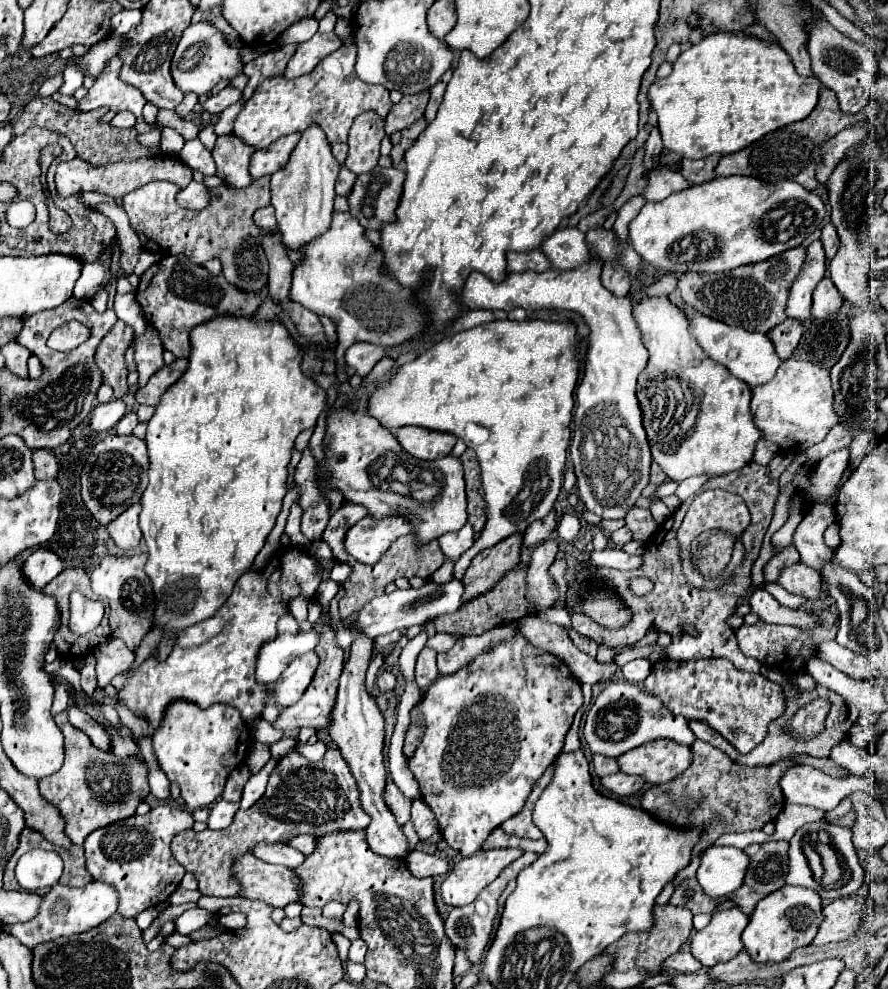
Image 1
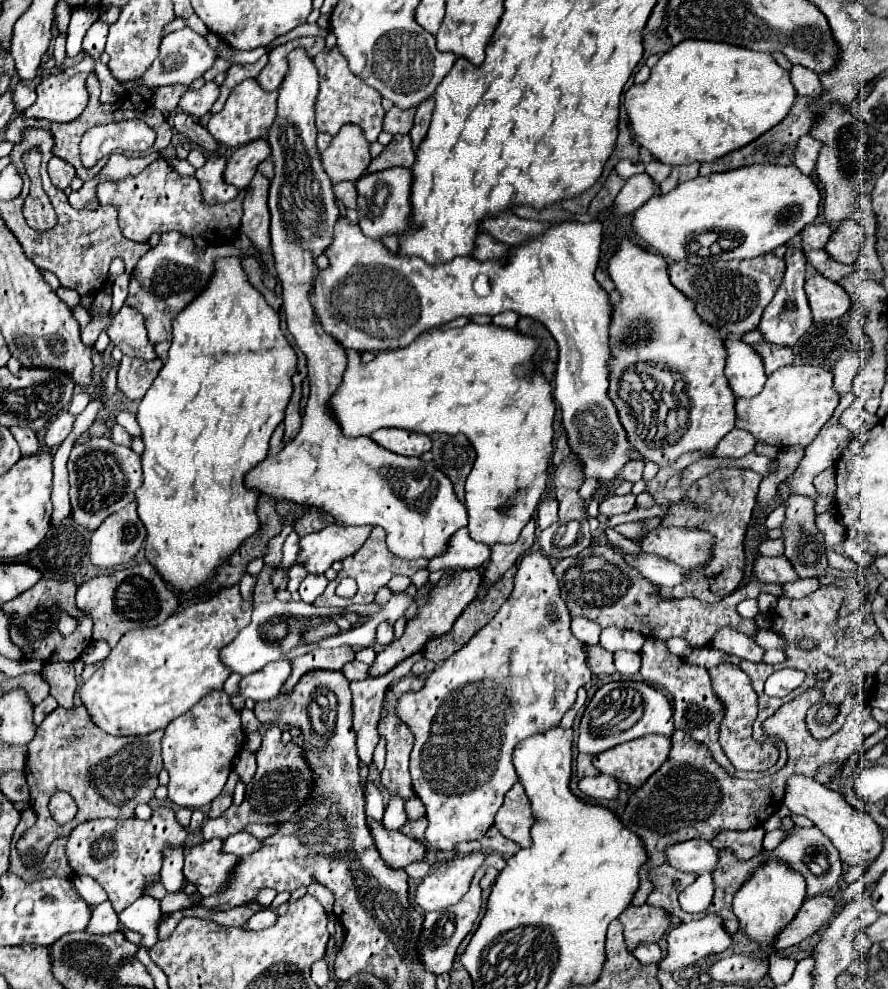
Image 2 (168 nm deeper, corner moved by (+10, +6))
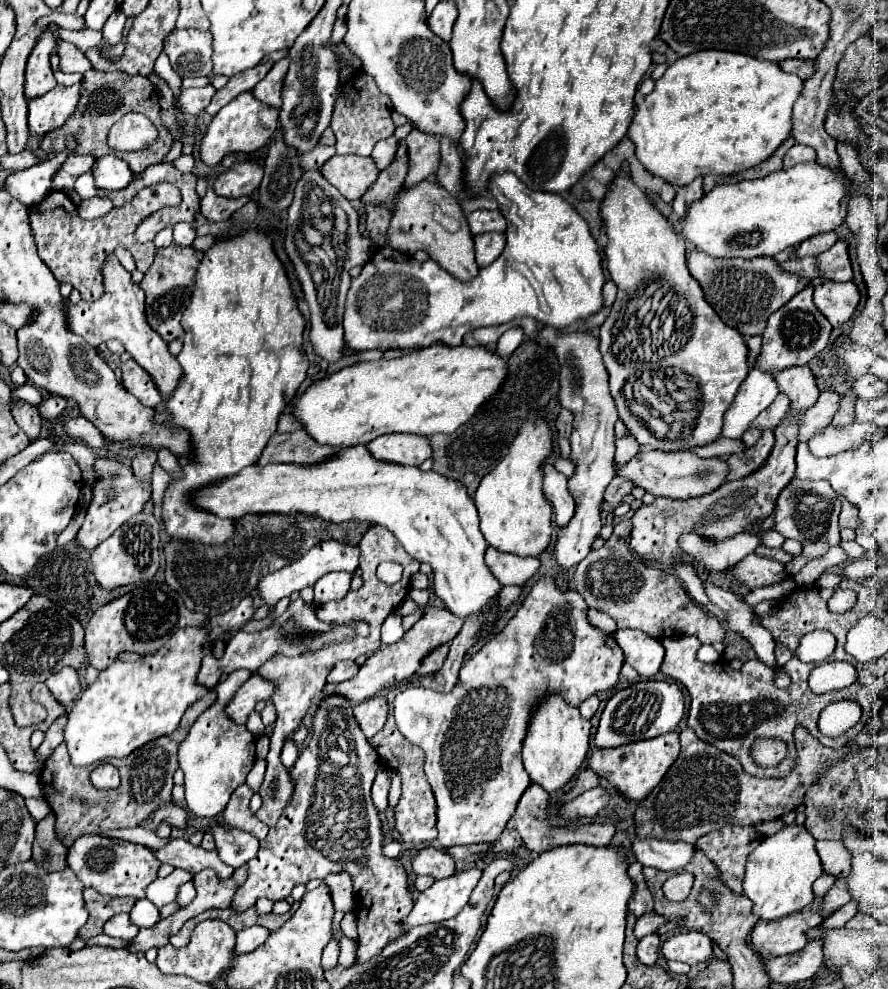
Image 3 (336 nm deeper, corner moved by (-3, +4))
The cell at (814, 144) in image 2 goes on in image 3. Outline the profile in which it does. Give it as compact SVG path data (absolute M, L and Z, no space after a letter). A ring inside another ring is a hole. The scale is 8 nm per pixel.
M794 144L784 156L784 170L792 168L792 166L796 166L800 162L810 162L810 160L816 160L816 152L810 146Z

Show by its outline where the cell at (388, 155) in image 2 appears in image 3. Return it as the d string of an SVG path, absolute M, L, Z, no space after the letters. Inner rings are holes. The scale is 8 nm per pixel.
M400 140L394 162L386 168L386 174L378 176L376 184L372 184L372 188L364 194L364 198L360 198L360 202L364 206L390 204L396 198L398 190L404 186L406 172L408 172L408 148L406 148L406 140Z

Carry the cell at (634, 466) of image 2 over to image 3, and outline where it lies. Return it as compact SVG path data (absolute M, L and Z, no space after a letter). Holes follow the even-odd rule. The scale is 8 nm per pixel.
M614 478L614 480L608 484L608 488L606 488L604 500L606 500L608 504L620 504L622 498L624 498L626 494L630 494L630 490L632 490L632 484L630 484L630 482L624 482L622 478Z

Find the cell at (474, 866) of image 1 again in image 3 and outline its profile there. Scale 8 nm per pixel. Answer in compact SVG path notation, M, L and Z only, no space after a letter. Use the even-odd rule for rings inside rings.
M472 868L434 882L428 890L420 892L412 912L402 920L404 926L422 926L428 922L444 922L454 918L468 902L482 870Z

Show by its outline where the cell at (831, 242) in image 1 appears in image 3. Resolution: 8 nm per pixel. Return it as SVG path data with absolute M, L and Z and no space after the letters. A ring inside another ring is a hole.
M826 232L826 234L818 234L818 236L812 236L808 238L806 242L802 242L796 250L796 254L802 258L802 256L816 256L820 252L826 252L828 248L832 248L836 244L836 234L834 232Z

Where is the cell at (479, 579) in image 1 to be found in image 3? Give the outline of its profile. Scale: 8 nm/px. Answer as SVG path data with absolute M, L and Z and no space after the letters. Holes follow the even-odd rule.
M428 608L428 612L422 616L422 620L418 620L398 642L394 642L390 646L380 646L380 650L370 654L368 660L358 668L356 676L352 676L350 680L340 682L340 684L326 684L322 688L320 698L312 700L310 710L314 712L320 706L320 702L326 700L332 694L342 696L352 704L360 704L360 702L364 702L372 696L380 696L380 692L384 692L384 688L390 690L390 688L398 686L402 680L408 680L416 672L416 668L420 666L424 654L432 652L440 644L452 642L454 636L460 632L462 624L464 624L464 620L454 618L454 614L448 614L448 610L444 610L444 608Z

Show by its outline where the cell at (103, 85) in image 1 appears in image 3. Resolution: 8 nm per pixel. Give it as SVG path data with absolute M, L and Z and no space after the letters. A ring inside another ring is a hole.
M74 84L70 88L56 86L48 94L28 100L30 136L42 138L48 132L58 130L76 108L78 98L80 98L80 84Z

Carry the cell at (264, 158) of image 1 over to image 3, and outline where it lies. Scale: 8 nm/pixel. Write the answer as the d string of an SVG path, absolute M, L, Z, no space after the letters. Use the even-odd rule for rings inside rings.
M236 162L232 168L220 172L212 184L212 190L224 198L240 198L250 196L262 178L262 162Z

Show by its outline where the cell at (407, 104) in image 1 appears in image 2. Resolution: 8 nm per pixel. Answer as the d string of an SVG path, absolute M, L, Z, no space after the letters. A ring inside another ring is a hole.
M391 106L391 110L385 114L383 130L391 132L391 134L409 134L409 130L413 126L413 116L415 116L413 108L401 110L397 106Z

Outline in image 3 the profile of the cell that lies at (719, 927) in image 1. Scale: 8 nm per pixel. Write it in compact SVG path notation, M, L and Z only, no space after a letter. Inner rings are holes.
M696 930L680 932L670 936L660 946L660 952L666 960L676 960L696 966L712 958L712 940L708 938L708 934L700 934Z

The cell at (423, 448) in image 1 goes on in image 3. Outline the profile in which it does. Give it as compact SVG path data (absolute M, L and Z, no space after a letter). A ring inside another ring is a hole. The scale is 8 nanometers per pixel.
M386 434L368 442L366 448L378 462L402 466L420 466L432 456L428 438L412 434Z

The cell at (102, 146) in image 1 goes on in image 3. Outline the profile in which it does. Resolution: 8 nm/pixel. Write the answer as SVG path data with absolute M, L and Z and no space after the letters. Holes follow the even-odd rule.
M88 70L82 78L80 88L80 104L78 110L68 118L60 130L54 130L42 138L40 149L50 152L60 152L64 148L66 136L74 134L78 140L78 152L84 150L84 154L92 154L96 158L108 154L106 150L106 136L112 124L122 118L126 112L140 112L152 120L152 124L158 128L158 146L148 146L146 150L160 150L158 154L164 158L168 150L172 148L172 136L160 122L160 106L158 106L158 92L144 76L128 76L122 72L96 72Z

